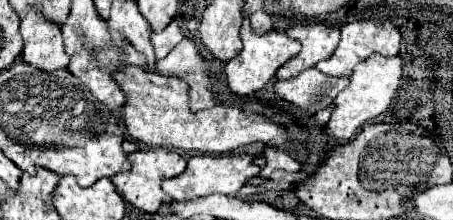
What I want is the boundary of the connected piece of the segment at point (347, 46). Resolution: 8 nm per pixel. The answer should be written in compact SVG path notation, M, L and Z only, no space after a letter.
M362 19L356 23L346 23L340 31L342 31L342 39L340 39L340 45L336 47L334 55L316 65L324 75L336 75L336 77L350 75L354 71L354 67L360 61L364 61L366 57L370 57L372 53L392 57L392 55L398 55L398 51L400 51L402 35L400 35L398 27L394 23L390 23L388 19Z

